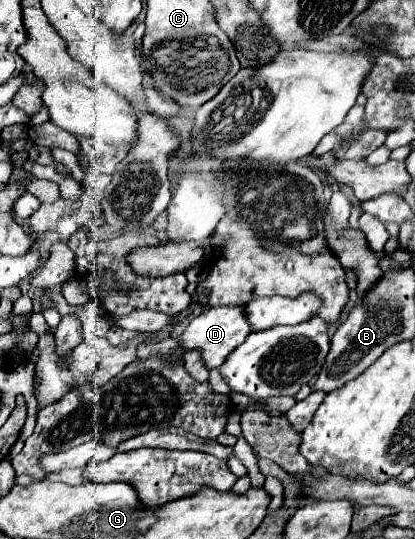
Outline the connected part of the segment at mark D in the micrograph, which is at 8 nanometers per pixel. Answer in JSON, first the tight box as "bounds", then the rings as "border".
{"bounds":[179,306,251,370],"border":[[[241,306],[241,308],[205,308],[199,316],[195,316],[195,318],[189,322],[189,326],[183,330],[183,334],[179,336],[179,338],[181,338],[179,346],[181,346],[185,352],[199,350],[205,368],[207,368],[207,370],[213,370],[213,368],[217,368],[219,364],[223,364],[223,362],[227,360],[227,356],[251,334],[249,322],[245,320],[243,314],[245,314],[245,312],[243,312],[243,306]]]}

